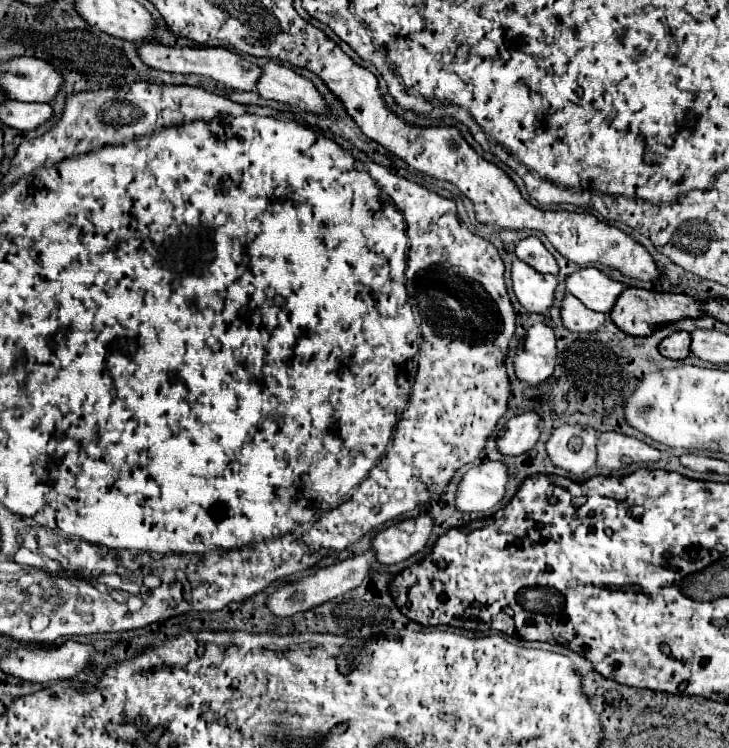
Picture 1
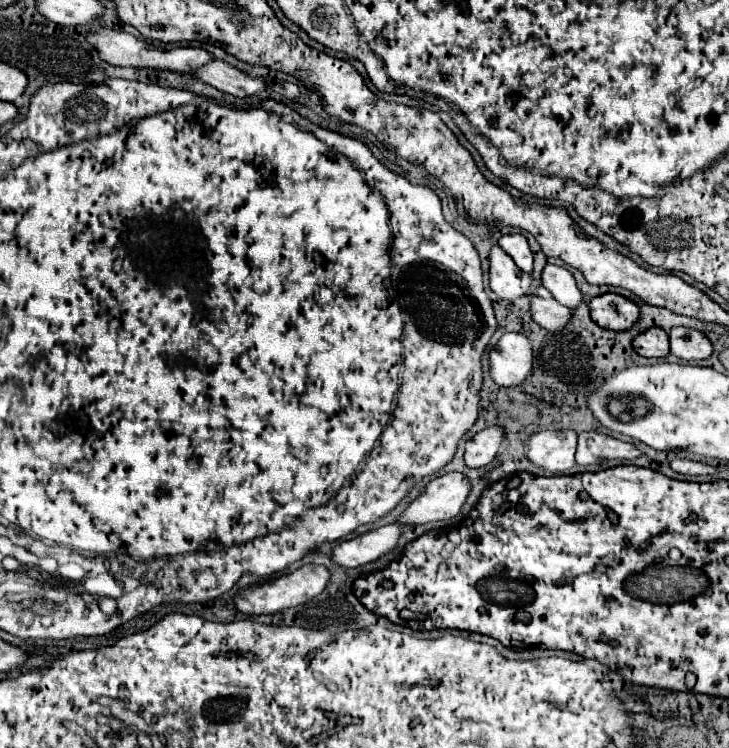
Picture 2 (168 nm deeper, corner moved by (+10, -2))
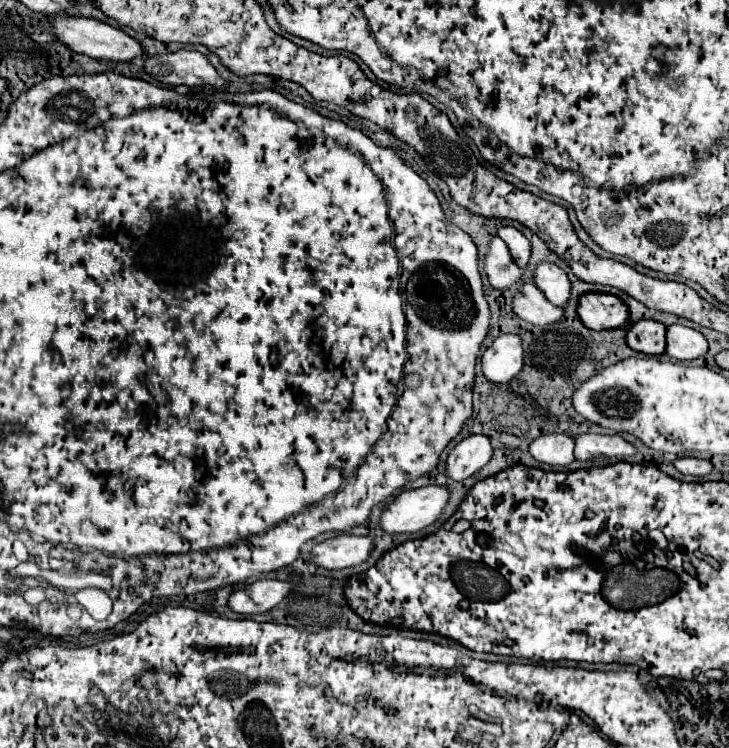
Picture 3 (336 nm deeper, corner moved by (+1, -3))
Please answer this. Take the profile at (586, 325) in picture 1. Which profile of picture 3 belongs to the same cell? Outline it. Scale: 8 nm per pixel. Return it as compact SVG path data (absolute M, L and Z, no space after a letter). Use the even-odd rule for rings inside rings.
M524 283L512 297L512 311L532 323L532 325L550 325L562 317L564 309L550 305L546 297L542 297L542 291L534 283Z

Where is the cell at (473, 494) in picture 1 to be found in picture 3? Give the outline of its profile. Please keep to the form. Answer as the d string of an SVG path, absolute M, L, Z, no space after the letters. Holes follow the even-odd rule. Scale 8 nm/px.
M438 485L402 491L390 505L384 507L378 525L390 535L420 531L440 517L444 505L448 503L448 495L448 489Z

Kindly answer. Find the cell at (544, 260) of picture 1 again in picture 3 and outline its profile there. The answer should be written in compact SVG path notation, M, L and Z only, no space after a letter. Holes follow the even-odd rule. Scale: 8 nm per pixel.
M500 227L498 237L508 245L514 263L520 267L526 267L530 259L530 241L514 227Z

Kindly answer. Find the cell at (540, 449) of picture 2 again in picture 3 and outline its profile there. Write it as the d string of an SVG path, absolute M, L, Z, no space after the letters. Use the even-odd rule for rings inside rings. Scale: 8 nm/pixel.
M548 433L530 443L530 455L548 465L568 465L574 461L574 439L568 435Z

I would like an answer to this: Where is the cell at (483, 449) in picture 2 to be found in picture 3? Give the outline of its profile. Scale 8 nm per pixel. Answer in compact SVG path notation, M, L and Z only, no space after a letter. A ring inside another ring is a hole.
M470 435L462 439L446 459L446 475L452 481L464 481L484 467L492 457L490 439L484 435Z

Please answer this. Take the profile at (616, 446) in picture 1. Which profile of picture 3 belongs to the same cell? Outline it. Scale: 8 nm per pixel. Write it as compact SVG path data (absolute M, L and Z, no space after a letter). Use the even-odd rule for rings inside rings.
M596 433L578 435L574 447L574 457L580 461L596 457L628 457L634 453L636 453L634 445L630 445L618 435L596 435Z

